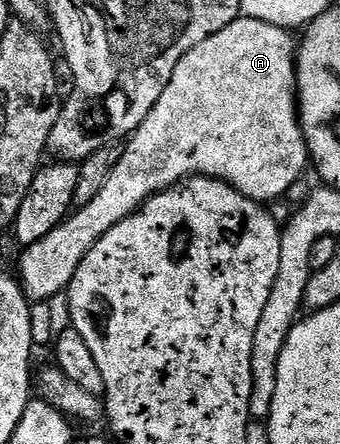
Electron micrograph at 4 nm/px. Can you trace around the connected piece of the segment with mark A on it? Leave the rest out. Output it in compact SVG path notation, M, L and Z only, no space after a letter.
M244 16L235 19L231 24L227 24L227 28L223 28L223 32L215 32L215 36L207 36L207 40L203 40L203 44L191 48L191 52L187 52L187 56L183 56L183 60L179 60L179 64L171 76L171 84L167 84L167 88L163 88L163 96L159 96L159 104L155 104L155 108L151 108L147 120L143 120L143 124L139 124L137 131L124 143L125 151L119 160L119 165L116 166L115 172L111 172L111 176L107 176L107 184L103 184L99 196L95 196L95 200L91 200L91 204L74 209L64 222L57 225L47 236L43 236L43 240L24 247L20 251L21 274L19 273L19 281L22 290L25 292L25 297L34 303L44 302L54 298L56 294L68 291L69 282L75 276L83 256L87 256L87 252L91 252L91 248L95 248L95 244L103 236L107 236L107 232L111 232L111 228L115 228L115 224L119 224L125 218L138 213L142 204L159 193L160 190L167 190L170 186L185 181L186 178L194 176L217 178L221 182L231 184L242 194L262 204L272 204L284 199L288 195L291 184L302 181L304 174L301 173L304 172L305 165L308 167L311 162L309 149L305 143L305 134L301 131L301 119L299 117L299 99L297 97L298 49L298 39L290 31L279 28L275 24L267 24L263 20L255 20Z

